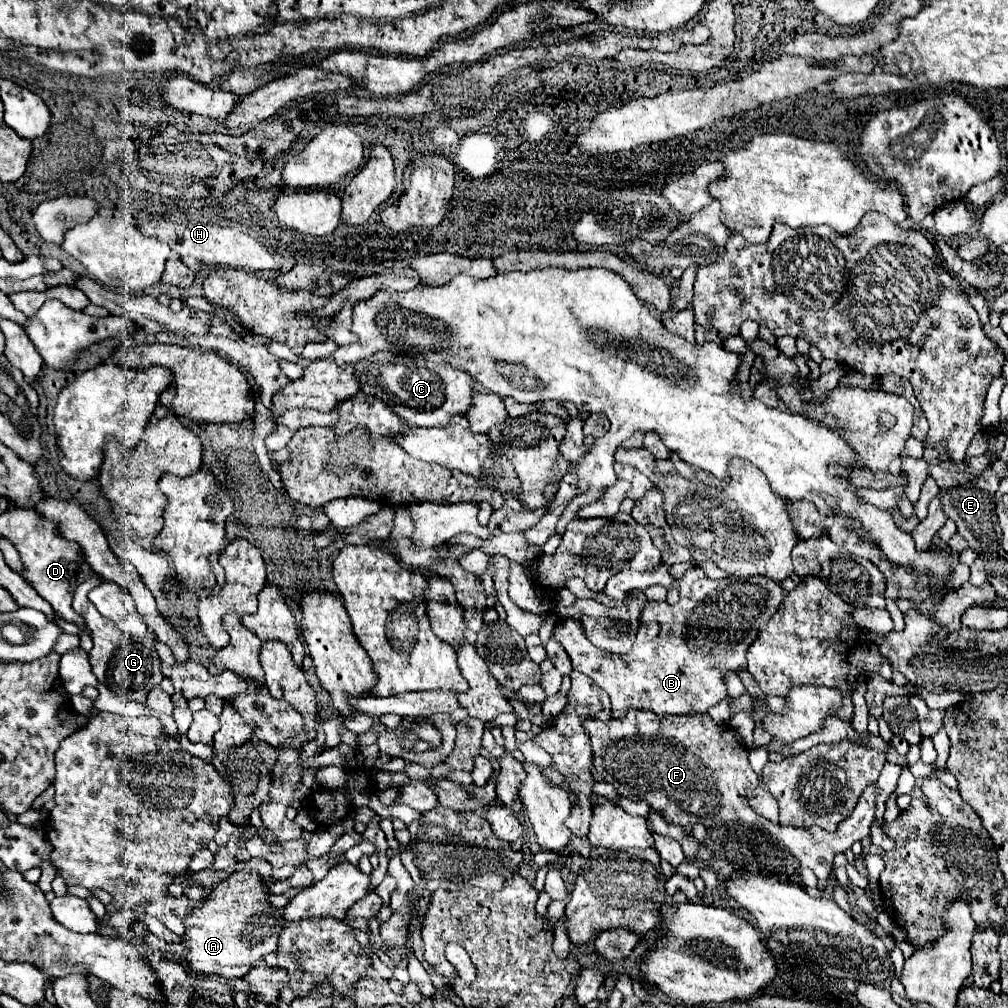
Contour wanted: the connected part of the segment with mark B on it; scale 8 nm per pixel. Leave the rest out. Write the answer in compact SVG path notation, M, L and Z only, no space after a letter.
M693 568L679 578L681 600L675 606L669 606L667 602L647 602L641 612L637 640L629 652L615 654L595 648L583 636L581 624L571 618L565 618L557 624L553 638L571 656L573 670L587 674L599 688L603 688L611 696L613 718L623 718L629 708L653 708L653 712L657 714L707 712L711 706L719 704L729 696L727 684L723 680L725 672L739 672L747 668L745 654L749 650L749 644L755 642L759 626L771 620L771 614L779 610L779 604L783 604L785 594L787 590L781 586L781 582L765 576L727 576L723 580L713 580L703 572L703 568Z

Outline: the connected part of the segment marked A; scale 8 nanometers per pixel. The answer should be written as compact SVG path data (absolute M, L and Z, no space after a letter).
M255 870L233 872L227 880L217 884L217 888L205 898L205 902L185 918L185 928L187 928L185 940L189 946L187 962L191 972L217 974L223 978L243 978L253 968L255 962L263 960L265 954L273 954L277 936L275 936L275 908L267 902L269 894L271 892L267 884Z

